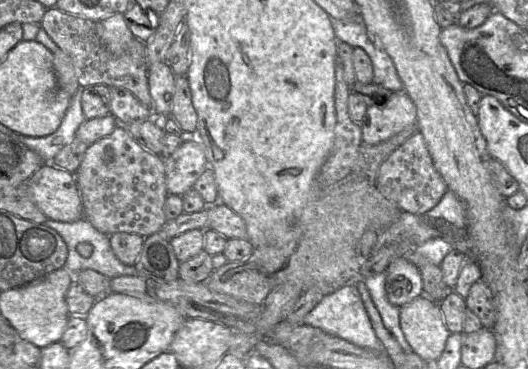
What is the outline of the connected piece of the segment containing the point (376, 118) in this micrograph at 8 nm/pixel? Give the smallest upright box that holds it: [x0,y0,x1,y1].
[361,90,416,145]

